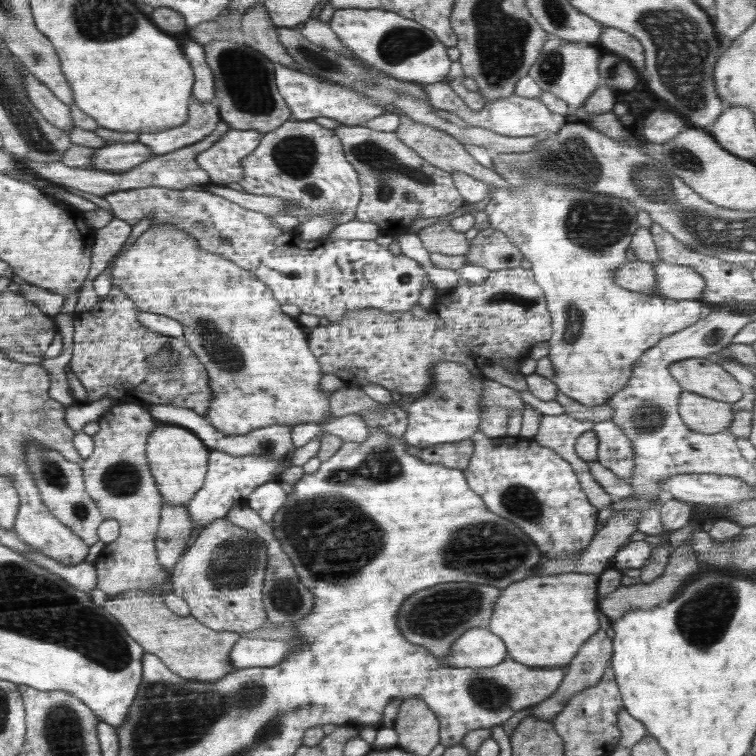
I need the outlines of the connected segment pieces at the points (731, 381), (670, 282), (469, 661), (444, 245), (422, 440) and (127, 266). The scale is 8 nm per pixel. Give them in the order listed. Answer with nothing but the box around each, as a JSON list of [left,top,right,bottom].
[[669,358,745,406],[655,261,705,300],[449,628,509,668],[420,221,470,256],[402,361,486,448],[106,222,332,435]]

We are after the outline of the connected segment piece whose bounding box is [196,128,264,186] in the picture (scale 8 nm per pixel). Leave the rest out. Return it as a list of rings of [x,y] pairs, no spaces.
[[[230,128],[206,152],[200,152],[196,156],[196,163],[208,173],[212,185],[240,183],[243,174],[242,159],[258,148],[262,136],[264,135],[258,131]]]

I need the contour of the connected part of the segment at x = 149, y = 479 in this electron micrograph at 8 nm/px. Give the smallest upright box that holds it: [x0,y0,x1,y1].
[81,403,190,617]

